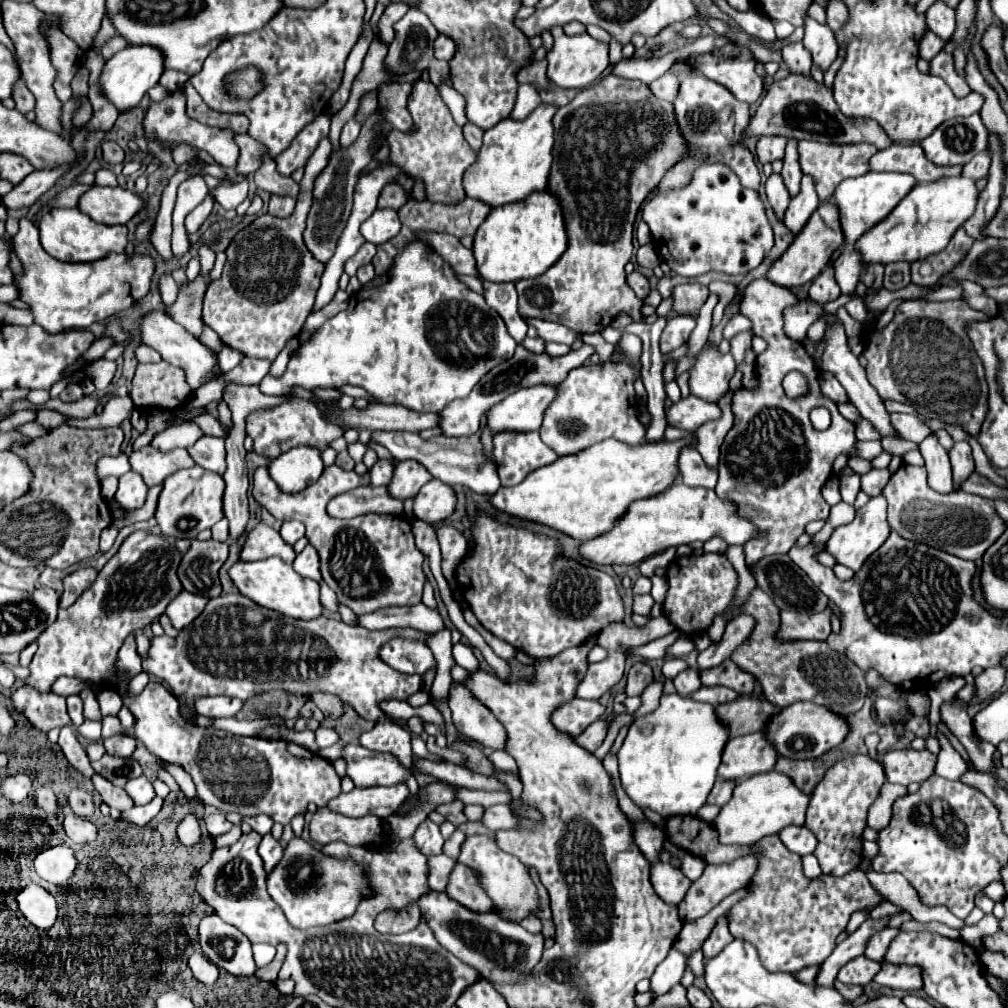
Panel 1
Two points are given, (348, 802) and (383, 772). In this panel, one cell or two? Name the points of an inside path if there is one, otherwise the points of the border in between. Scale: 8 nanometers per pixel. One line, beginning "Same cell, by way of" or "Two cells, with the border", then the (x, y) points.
Two cells, with the border (354, 788), (366, 789), (373, 788), (376, 786), (397, 785), (397, 783), (405, 782), (410, 790), (410, 796)

